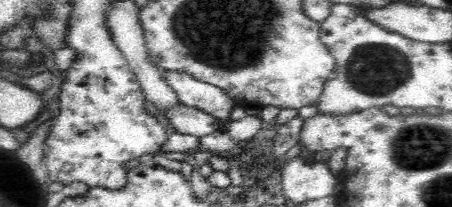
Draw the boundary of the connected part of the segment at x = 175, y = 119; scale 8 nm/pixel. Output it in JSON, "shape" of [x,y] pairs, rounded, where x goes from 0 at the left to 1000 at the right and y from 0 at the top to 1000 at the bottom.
{"shape":[[[405,502],[369,531],[363,556],[383,623],[436,662],[498,623],[504,594],[504,580],[480,575],[471,551]]]}

